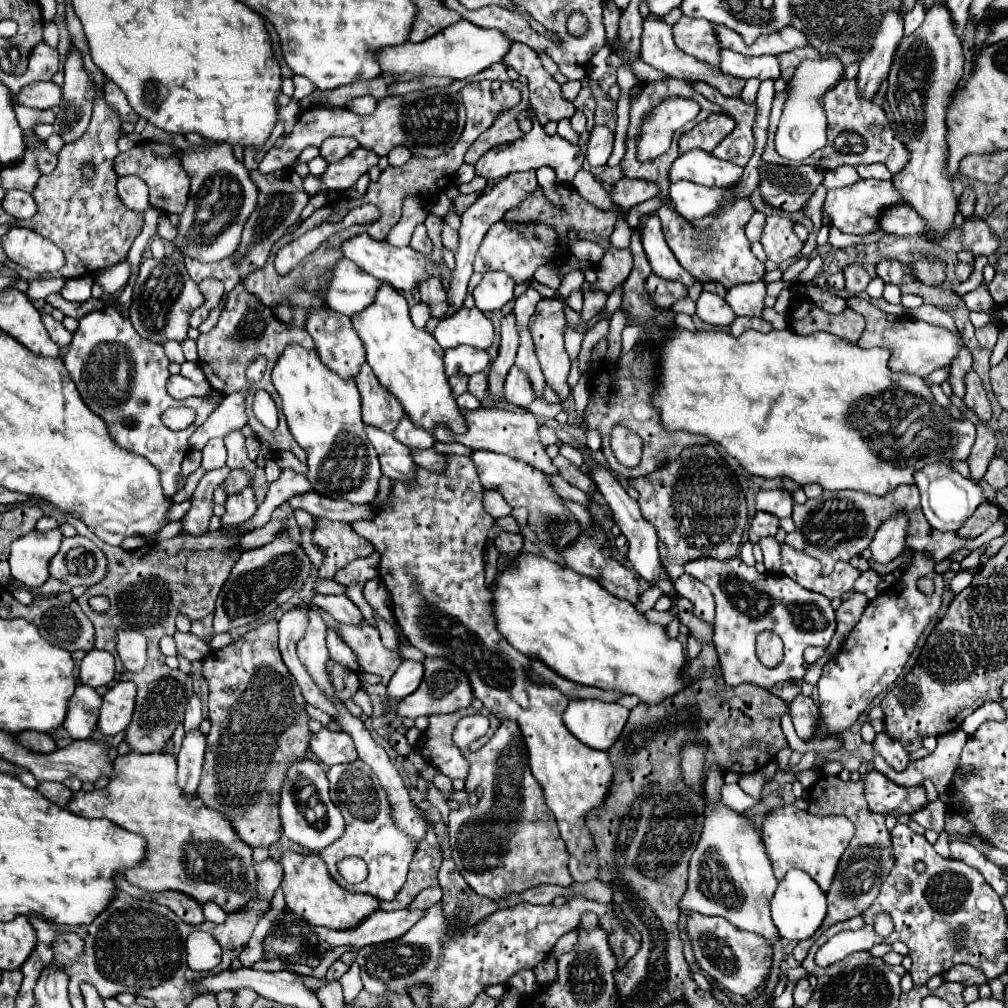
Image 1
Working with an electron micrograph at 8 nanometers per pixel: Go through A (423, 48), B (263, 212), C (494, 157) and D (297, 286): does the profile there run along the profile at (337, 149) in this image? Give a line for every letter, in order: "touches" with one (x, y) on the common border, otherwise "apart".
A: apart
B: apart
C: apart
D: apart

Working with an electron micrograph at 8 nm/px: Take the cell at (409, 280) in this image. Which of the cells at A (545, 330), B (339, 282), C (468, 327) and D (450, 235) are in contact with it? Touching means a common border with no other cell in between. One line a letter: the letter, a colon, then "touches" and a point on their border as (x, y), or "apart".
A: apart
B: touches (361, 269)
C: apart
D: apart

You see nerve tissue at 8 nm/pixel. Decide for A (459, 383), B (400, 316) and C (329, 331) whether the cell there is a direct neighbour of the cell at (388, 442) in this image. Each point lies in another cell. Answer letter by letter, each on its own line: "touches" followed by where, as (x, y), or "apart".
A: apart
B: apart
C: apart

